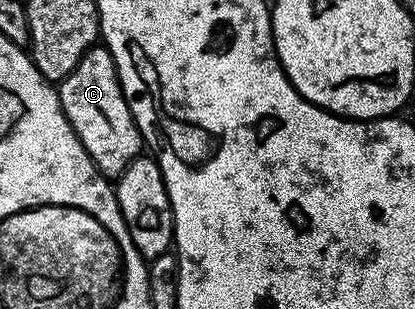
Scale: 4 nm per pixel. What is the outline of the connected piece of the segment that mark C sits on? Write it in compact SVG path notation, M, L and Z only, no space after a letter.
M107 46L90 47L81 61L77 61L77 69L73 69L73 73L58 84L57 90L65 117L73 125L81 145L89 153L97 169L107 179L118 180L119 174L139 158L145 144L127 98L123 95L119 74Z

